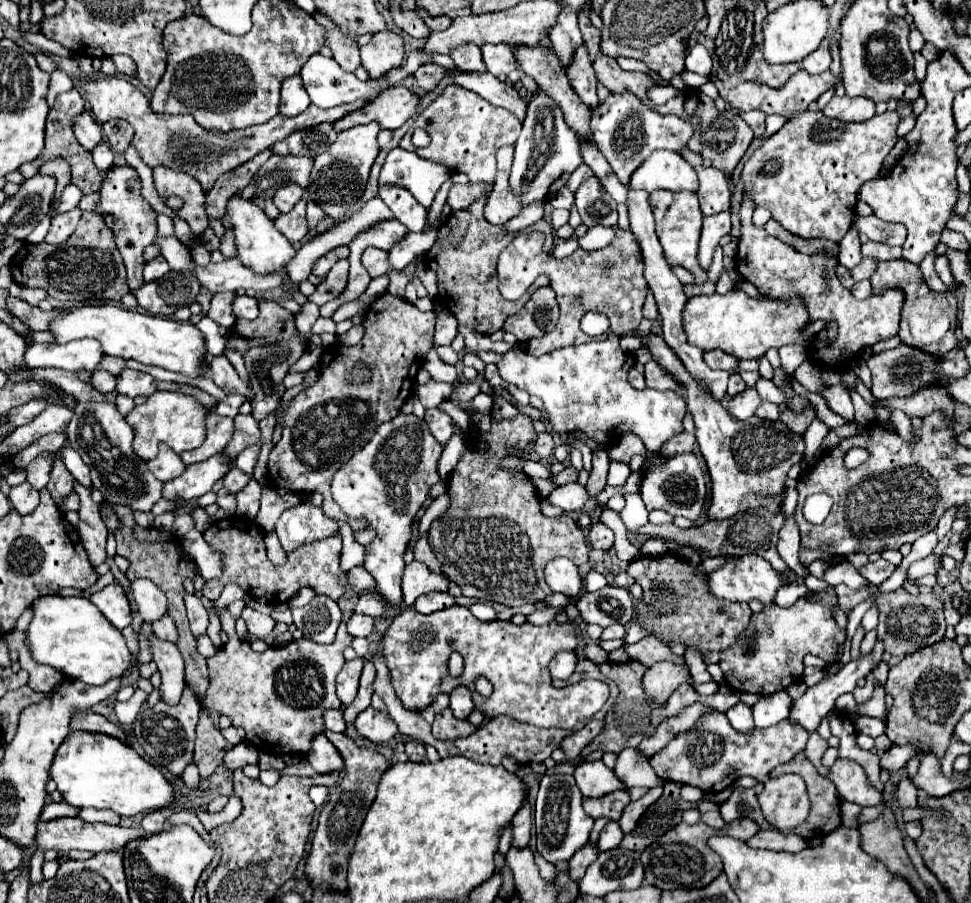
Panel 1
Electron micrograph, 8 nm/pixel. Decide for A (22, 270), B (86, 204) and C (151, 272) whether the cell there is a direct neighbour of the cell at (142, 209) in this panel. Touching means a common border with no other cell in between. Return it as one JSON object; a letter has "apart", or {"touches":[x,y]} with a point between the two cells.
{"A":{"touches":[122,260]},"B":{"touches":[97,201]},"C":{"touches":[142,272]}}

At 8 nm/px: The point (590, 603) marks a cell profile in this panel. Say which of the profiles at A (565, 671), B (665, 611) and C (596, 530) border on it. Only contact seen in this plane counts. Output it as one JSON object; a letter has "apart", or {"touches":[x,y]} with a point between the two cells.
{"A":"apart","B":{"touches":[635,609]},"C":"apart"}

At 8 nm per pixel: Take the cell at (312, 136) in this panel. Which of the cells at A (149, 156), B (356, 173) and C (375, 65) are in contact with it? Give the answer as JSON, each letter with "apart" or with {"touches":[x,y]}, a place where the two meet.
{"A":{"touches":[300,130]},"B":{"touches":[329,147]},"C":"apart"}

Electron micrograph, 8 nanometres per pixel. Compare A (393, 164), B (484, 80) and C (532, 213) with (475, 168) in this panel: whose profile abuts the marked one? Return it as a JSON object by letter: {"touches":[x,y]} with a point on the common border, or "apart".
{"A":{"touches":[426,158]},"B":{"touches":[490,102]},"C":"apart"}

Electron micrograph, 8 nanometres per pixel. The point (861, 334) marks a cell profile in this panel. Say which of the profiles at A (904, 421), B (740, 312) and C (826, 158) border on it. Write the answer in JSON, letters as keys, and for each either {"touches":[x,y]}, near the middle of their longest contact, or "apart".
{"A":"apart","B":{"touches":[788,299]},"C":{"touches":[751,198]}}

